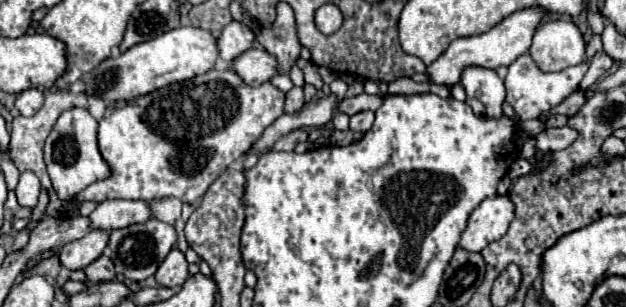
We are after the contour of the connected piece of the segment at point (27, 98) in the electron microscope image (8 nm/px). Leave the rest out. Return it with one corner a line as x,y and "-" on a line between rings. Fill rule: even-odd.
26,89
16,97
16,109
20,115
30,117
38,113
38,109
44,105
44,93
40,89

